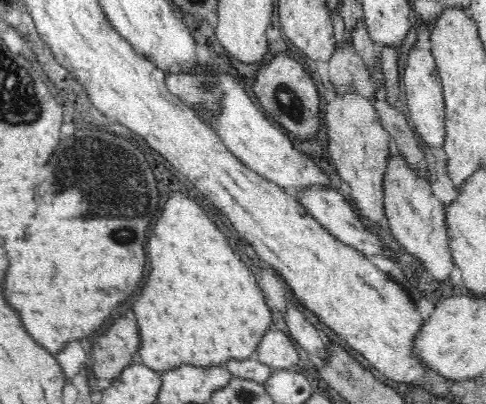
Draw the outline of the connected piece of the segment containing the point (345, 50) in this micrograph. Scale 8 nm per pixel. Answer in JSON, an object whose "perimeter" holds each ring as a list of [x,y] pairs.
{"perimeter":[[[344,40],[343,47],[335,48],[328,64],[329,77],[327,79],[336,88],[336,94],[343,96],[345,92],[354,88],[356,94],[360,94],[367,98],[367,101],[373,102],[375,81],[369,77],[369,68],[351,43]]]}

